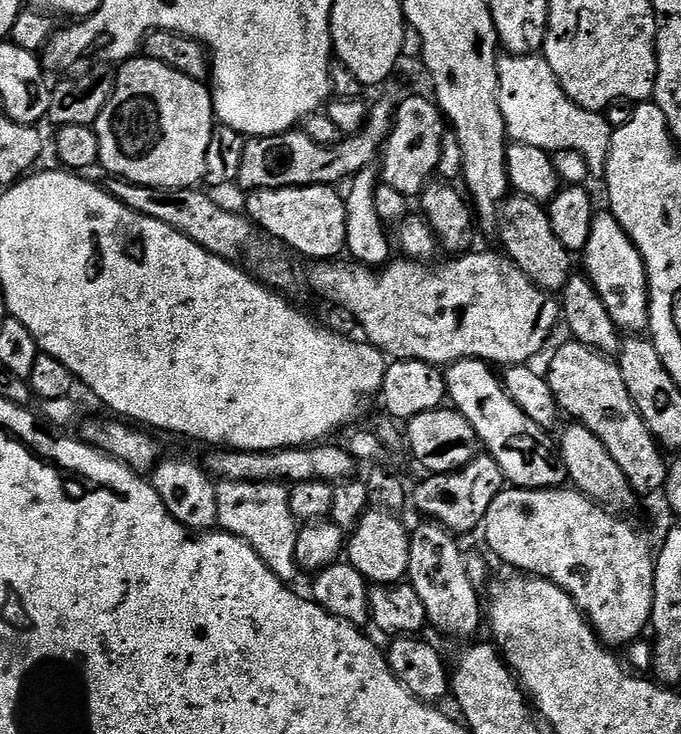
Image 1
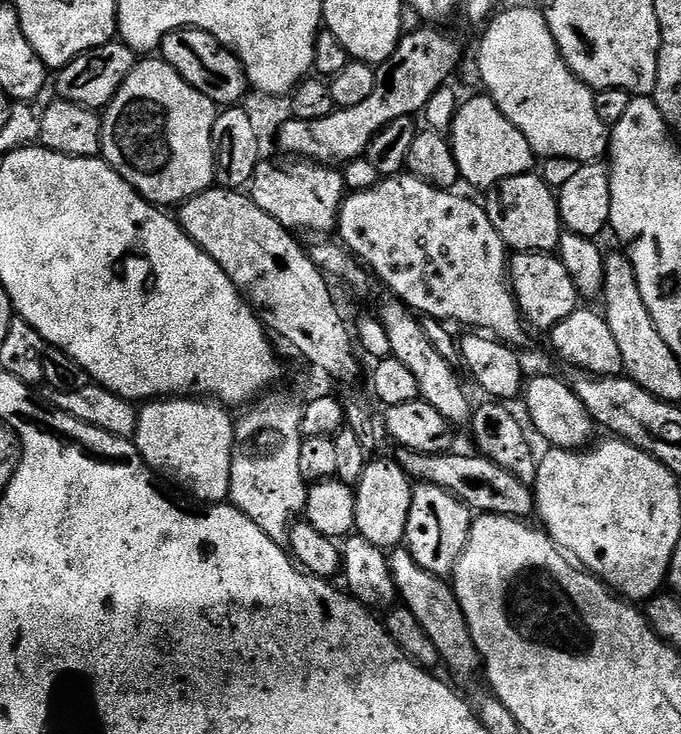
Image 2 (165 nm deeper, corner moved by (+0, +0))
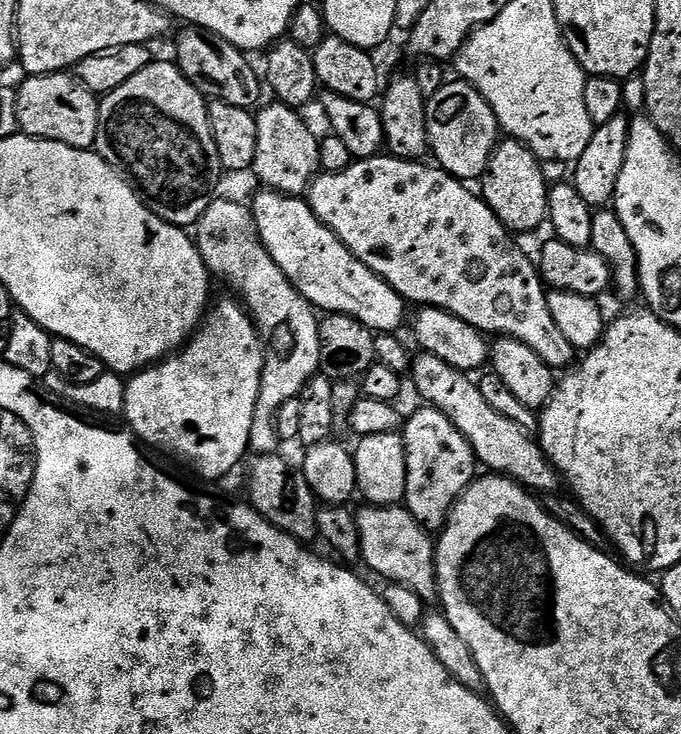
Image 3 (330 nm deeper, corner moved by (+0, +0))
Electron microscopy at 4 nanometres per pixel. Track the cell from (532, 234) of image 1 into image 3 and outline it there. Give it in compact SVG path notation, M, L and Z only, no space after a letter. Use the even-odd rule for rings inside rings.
M504 138L497 143L492 151L492 157L488 163L488 170L482 177L484 192L482 198L494 210L494 214L504 224L505 228L513 234L520 232L532 232L540 223L548 220L548 180L542 174L542 162L534 155L528 147L520 140Z

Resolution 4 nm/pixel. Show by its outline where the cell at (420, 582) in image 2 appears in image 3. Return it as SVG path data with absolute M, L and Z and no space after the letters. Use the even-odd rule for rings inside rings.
M364 506L361 512L355 513L356 525L360 531L360 554L362 564L365 564L372 572L381 576L381 581L401 584L408 590L414 590L418 598L426 602L437 599L438 589L436 586L436 545L427 528L424 528L403 506L390 508L378 508L375 506Z

